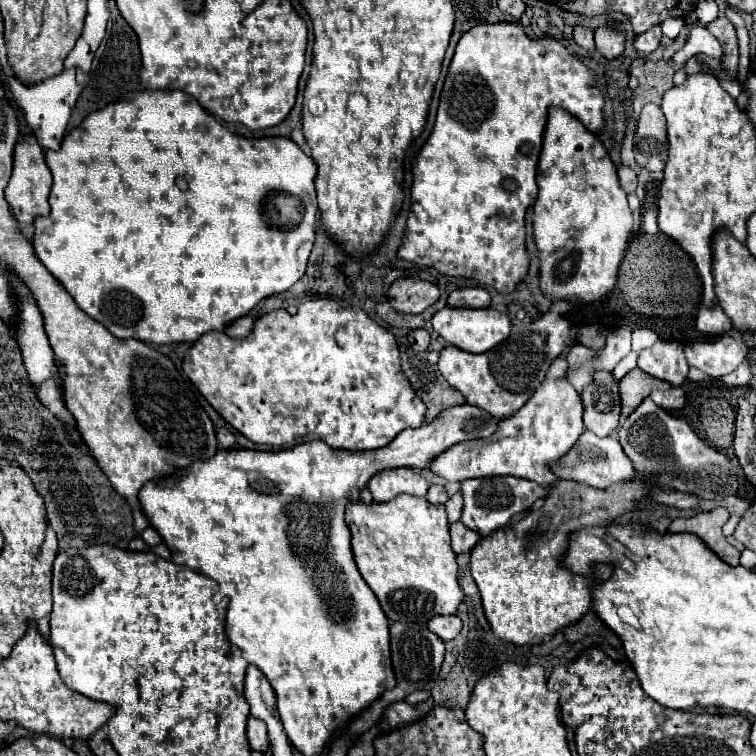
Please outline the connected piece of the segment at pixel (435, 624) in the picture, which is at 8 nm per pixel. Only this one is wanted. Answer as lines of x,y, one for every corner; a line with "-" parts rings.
436,615
434,619
428,621
428,629
430,629
432,633
436,633
440,639
450,641
450,639
454,639
454,637
460,633
462,621
460,621
456,615
452,615
452,617

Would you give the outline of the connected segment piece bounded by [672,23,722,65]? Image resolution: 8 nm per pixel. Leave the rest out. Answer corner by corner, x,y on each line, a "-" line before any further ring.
688,23
688,39
686,45
680,53
676,53
672,59
682,65
686,59
694,57
694,55
706,55
712,59
720,59
722,57
722,47
718,43
718,39
714,35
710,35
710,31
702,25
696,23

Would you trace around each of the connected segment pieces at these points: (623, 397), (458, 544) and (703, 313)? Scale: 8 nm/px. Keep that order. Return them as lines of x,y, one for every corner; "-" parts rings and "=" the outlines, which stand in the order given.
638,367
626,373
620,383
620,407
622,407
622,419
626,419
654,389
670,389
666,381
652,379
652,375
646,375
=
462,521
450,525
450,535
452,535
452,551
456,555
470,553
478,545
478,541
482,539
478,533
470,531
=
716,305
714,309
700,309
698,313
698,319
696,319
696,327
702,331
702,333
710,333
710,335
720,335
720,333
726,333
732,329
732,323
730,319
724,315
724,311

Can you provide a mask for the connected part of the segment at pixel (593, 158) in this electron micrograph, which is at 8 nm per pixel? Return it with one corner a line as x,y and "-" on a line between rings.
550,107
548,111
548,121
546,121
546,129
544,129
544,141
542,141
542,153
540,153
540,161
538,161
538,197
536,197
536,203
534,203
534,217
532,217
532,223
534,223
534,241
538,245
538,251
540,251
540,287
546,295
550,295
554,301
556,299
568,299
568,301
580,301
580,303
592,303
592,301
598,301
602,299
606,293
610,293
616,285
616,273
618,273
618,267
620,267
620,261
624,257
624,249
628,245
628,235
630,235
630,229
632,229
632,211
628,207
628,201
626,201
626,193
624,189
620,187
618,183
618,175
616,175
616,165
610,161
610,155
602,143
602,139
588,131
574,115
570,115
568,111
560,109
560,107

